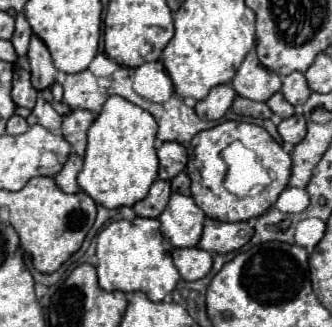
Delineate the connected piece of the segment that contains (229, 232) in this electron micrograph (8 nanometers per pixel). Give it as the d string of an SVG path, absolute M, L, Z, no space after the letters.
M213 218L205 220L203 236L199 242L201 250L227 254L245 246L253 236L253 228L247 222L219 222Z

